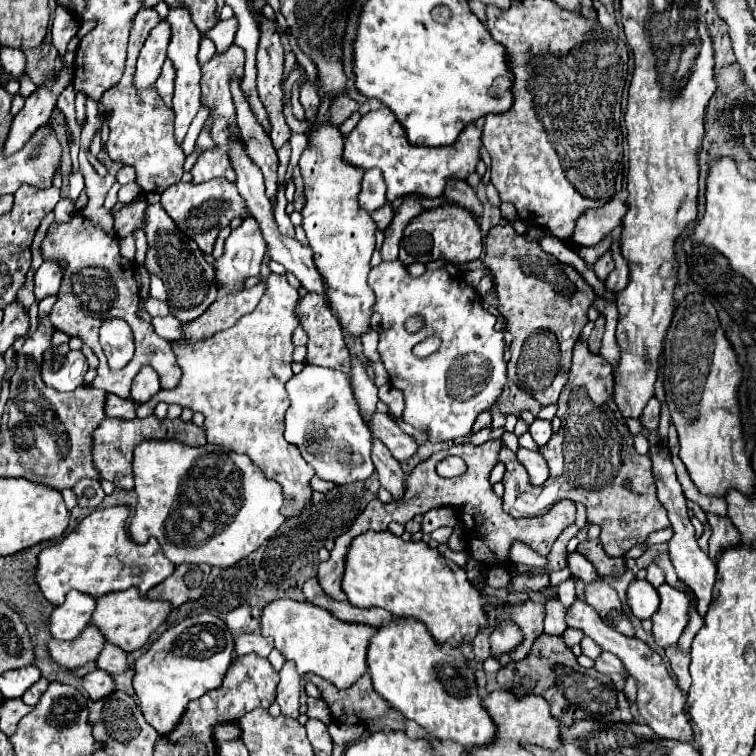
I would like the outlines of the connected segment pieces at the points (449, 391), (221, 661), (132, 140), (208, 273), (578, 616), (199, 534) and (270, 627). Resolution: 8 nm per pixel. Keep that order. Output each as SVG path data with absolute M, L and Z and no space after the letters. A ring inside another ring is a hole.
M399 260L381 262L369 272L369 286L373 292L377 292L373 312L381 316L377 352L385 370L389 372L391 384L405 396L403 422L411 424L417 430L429 430L431 442L447 442L469 436L475 418L481 412L491 410L507 382L507 364L503 362L503 332L495 330L497 316L489 314L483 308L481 296L471 284L467 284L463 278L453 278L447 270L427 270L419 278L411 278L405 272L407 270ZM413 316L423 318L425 326L419 332L411 334L405 330L405 322ZM427 336L439 336L441 348L423 360L415 358L411 354L411 348Z
M199 614L167 628L149 648L147 654L135 660L133 688L139 698L139 708L145 720L159 732L167 734L179 724L187 704L201 694L223 684L235 652L235 638L225 622L213 614Z
M143 8L137 12L133 24L131 24L131 36L129 36L129 48L127 48L127 66L123 72L123 78L119 84L109 88L101 104L105 110L109 110L109 140L107 140L107 154L113 162L129 164L137 172L137 184L145 192L163 192L171 184L177 184L183 176L183 162L185 154L183 148L175 142L175 128L173 128L173 112L159 100L159 94L155 88L139 90L135 88L135 62L139 58L139 50L151 32L151 28L159 22L159 14L155 8Z
M149 204L145 210L145 236L147 236L147 256L145 256L145 268L159 276L167 288L167 304L171 308L171 314L177 316L181 322L191 322L199 318L211 302L217 298L217 280L215 270L205 262L203 252L179 228L175 228L175 222L167 216L161 204Z
M579 596L575 598L575 602L569 608L565 608L565 620L567 620L567 626L583 630L583 634L593 638L603 650L615 654L623 662L627 674L637 680L637 700L635 700L635 704L637 704L637 710L639 710L639 714L645 720L647 726L651 726L655 732L659 732L659 736L673 738L673 740L679 740L679 742L693 742L691 724L689 724L687 712L685 712L687 694L677 688L677 684L673 682L673 678L667 672L667 666L663 664L663 660L657 652L653 652L639 638L623 636L621 632L611 628L605 620L601 620L599 612L595 612L595 608L591 608Z
M143 440L137 448L135 448L135 456L133 456L133 474L135 474L135 492L137 492L137 508L135 514L129 522L129 536L133 542L143 544L149 540L149 536L155 536L165 552L165 556L175 562L175 564L209 564L209 566L221 566L221 568L229 568L233 564L237 564L241 558L245 558L247 554L251 554L253 550L257 550L267 538L271 538L277 532L278 528L285 522L285 516L281 514L285 497L282 488L274 480L269 480L263 476L263 472L243 454L235 454L227 448L219 448L215 444L205 444L205 446L187 446L179 440Z
M275 600L267 604L261 620L261 634L273 638L275 648L287 660L295 662L299 674L313 672L337 688L349 688L369 670L367 642L371 642L375 632L377 628L335 620L335 616L331 616L325 608L315 608L313 604L295 600Z

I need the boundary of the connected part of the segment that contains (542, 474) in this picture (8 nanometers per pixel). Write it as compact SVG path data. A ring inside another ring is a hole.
M519 448L517 450L517 460L527 468L529 478L531 478L531 484L541 486L549 478L547 462L545 462L545 458L539 452L527 450L527 448Z

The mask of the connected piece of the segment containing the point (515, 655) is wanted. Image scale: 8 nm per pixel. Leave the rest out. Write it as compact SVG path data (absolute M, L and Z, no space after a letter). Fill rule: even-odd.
M535 594L531 596L529 602L525 602L523 606L507 606L507 608L493 608L491 604L485 604L487 612L493 614L495 618L499 618L501 622L513 622L521 632L523 632L523 642L507 652L501 654L497 660L499 662L517 662L523 660L531 648L531 644L535 642L535 638L543 632L543 616L545 616L545 596L543 594Z

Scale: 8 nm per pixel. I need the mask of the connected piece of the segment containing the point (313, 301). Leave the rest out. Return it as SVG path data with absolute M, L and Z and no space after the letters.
M307 294L305 298L299 298L297 304L297 316L301 326L305 328L305 332L309 334L309 342L307 342L307 358L305 362L309 364L317 364L317 366L327 366L327 368L335 368L341 370L345 374L349 374L351 370L351 356L347 354L347 346L343 340L343 332L339 326L339 320L335 318L335 314L327 308L325 300L319 294Z

